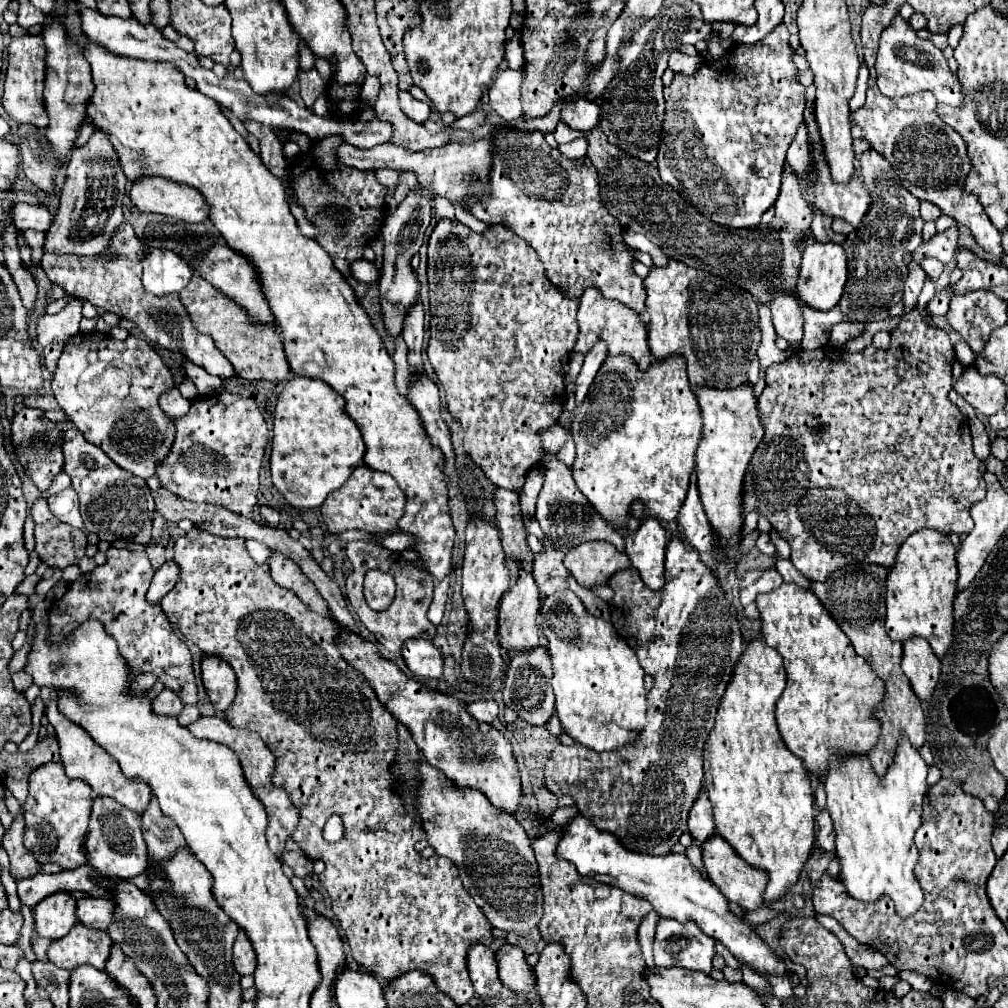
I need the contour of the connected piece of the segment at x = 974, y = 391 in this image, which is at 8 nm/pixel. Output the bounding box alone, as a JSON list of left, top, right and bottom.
[955,367,1007,417]

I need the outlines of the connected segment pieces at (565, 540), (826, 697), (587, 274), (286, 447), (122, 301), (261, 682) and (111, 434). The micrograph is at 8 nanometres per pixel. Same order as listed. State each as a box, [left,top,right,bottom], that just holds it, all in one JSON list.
[[533,455,625,599],[757,583,885,781],[469,127,645,315],[271,377,365,509],[41,223,237,381],[161,529,493,1005],[51,331,173,479]]

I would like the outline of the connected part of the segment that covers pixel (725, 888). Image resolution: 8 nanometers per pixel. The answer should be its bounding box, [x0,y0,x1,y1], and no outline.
[703,835,767,911]

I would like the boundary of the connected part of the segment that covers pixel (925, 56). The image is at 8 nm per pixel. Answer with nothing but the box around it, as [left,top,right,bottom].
[877,15,963,105]

